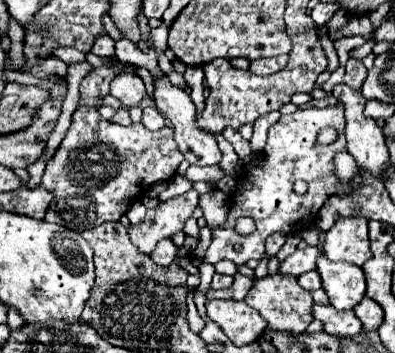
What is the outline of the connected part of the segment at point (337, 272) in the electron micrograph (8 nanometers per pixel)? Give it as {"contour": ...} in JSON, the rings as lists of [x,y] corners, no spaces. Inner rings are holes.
{"contour":[[[324,255],[316,259],[316,271],[322,277],[330,305],[336,309],[354,309],[354,305],[366,295],[366,279],[358,265],[348,261],[328,261]]]}

